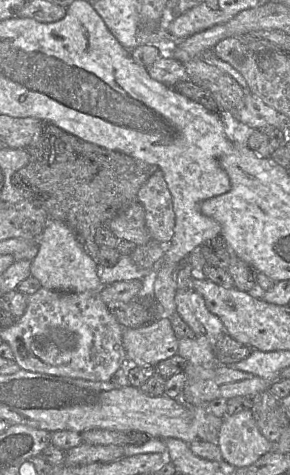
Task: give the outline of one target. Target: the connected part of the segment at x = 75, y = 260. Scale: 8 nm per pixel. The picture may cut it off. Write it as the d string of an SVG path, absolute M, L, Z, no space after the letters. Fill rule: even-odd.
M50 219L39 237L38 253L31 261L31 275L48 290L76 293L98 292L103 286L98 275L98 264L87 253L82 241L65 223Z

